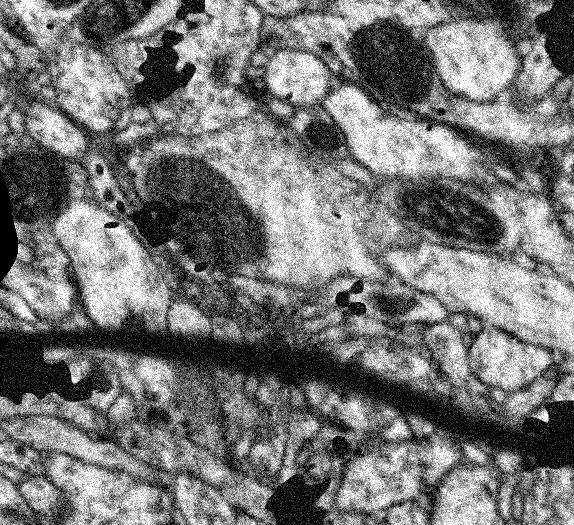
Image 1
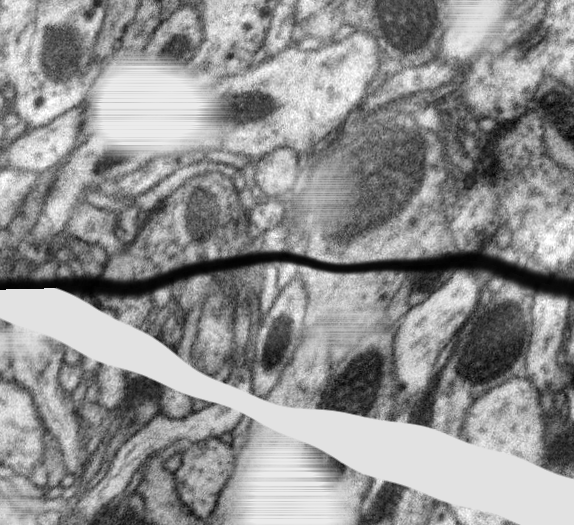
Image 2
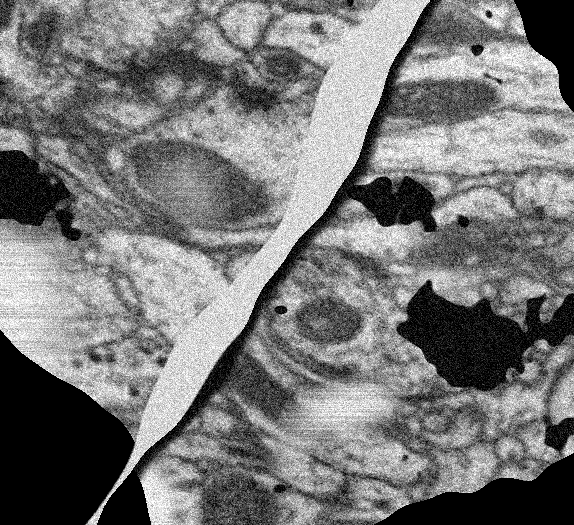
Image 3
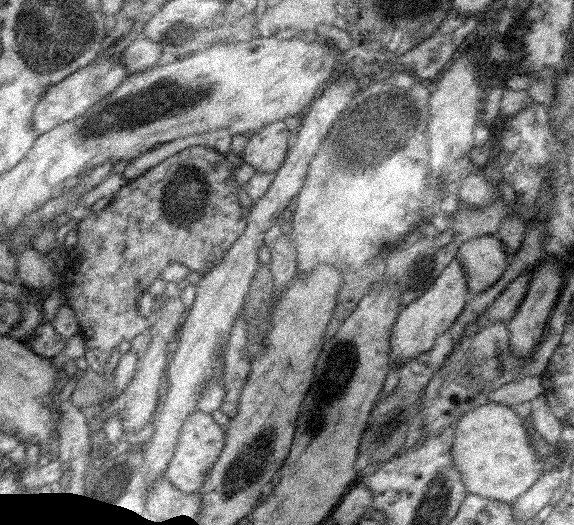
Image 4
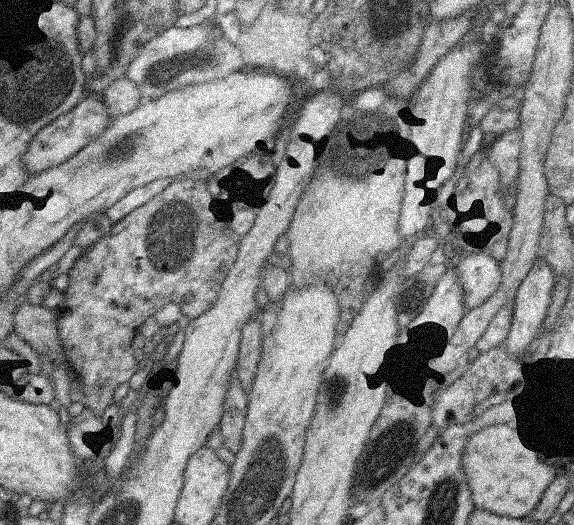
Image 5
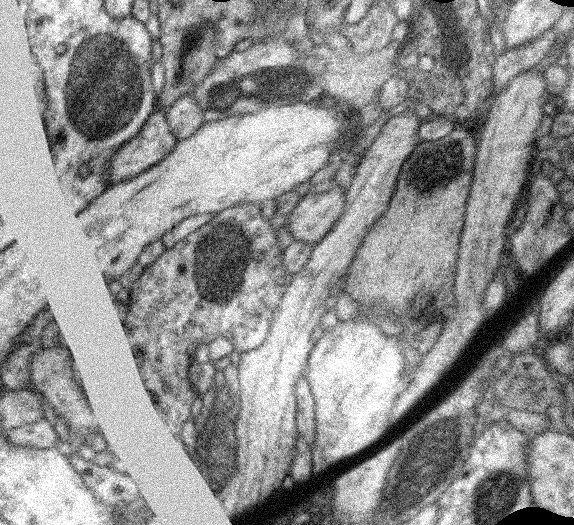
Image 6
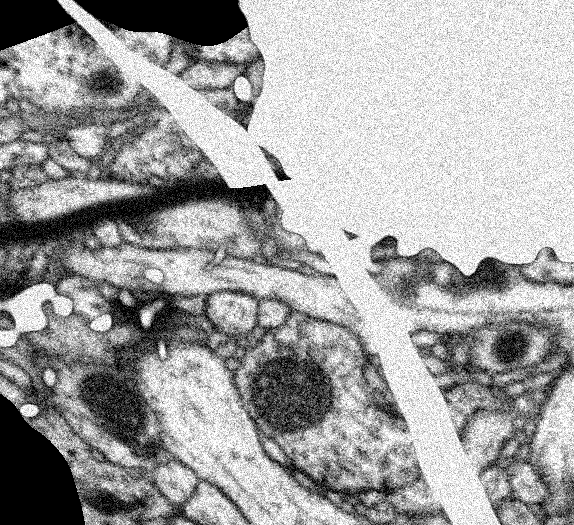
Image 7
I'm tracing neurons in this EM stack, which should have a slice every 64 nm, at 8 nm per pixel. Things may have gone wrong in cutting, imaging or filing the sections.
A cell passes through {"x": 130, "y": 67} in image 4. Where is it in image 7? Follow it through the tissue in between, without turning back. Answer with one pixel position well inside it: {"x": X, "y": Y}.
{"x": 177, "y": 483}

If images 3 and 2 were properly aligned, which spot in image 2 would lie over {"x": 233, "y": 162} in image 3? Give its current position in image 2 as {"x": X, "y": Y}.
{"x": 384, "y": 214}

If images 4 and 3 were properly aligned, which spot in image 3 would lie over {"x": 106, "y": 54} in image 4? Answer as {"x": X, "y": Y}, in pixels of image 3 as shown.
{"x": 232, "y": 449}

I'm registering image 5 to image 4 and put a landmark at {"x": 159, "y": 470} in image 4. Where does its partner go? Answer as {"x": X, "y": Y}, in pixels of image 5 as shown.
{"x": 164, "y": 510}

